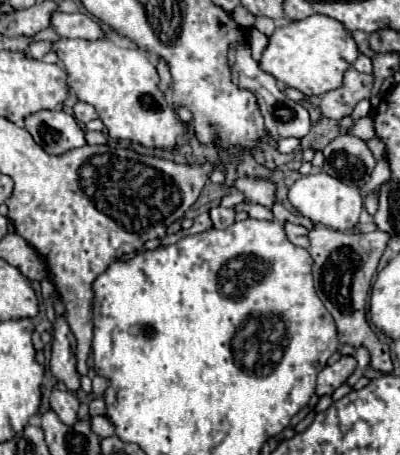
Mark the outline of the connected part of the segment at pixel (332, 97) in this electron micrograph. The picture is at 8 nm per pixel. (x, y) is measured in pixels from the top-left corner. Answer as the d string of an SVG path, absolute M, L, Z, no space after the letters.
M349 68L345 72L343 86L321 96L323 116L331 118L331 120L341 120L345 116L351 116L357 102L371 96L373 82L375 82L373 76L361 74L355 68Z

